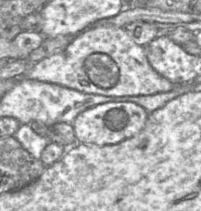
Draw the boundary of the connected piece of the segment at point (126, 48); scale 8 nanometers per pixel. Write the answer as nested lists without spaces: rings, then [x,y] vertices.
[[[112,25],[83,31],[62,52],[30,65],[23,77],[104,96],[153,95],[181,85],[157,73],[148,62],[144,47],[135,43],[124,28]]]

